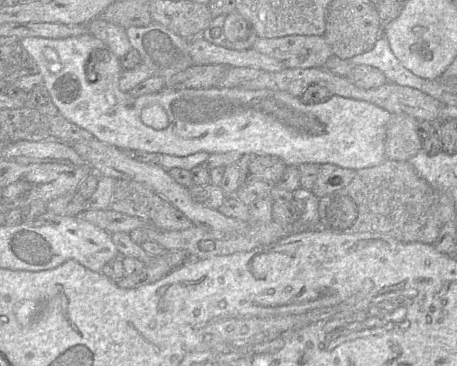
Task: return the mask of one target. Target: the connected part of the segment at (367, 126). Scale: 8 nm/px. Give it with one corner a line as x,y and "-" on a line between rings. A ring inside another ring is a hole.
85,33
79,36
62,39
25,37
20,39
19,43
24,47
24,49
30,54
30,56
37,64
38,72
43,77
43,85
47,89
52,102
57,107
58,113
65,117
68,121
76,124
80,128
87,130
98,141
117,147
121,150
139,150
149,153
159,153
179,157
189,156
201,151
207,152
209,154
238,152
241,155
244,155
249,153
257,153
276,156
282,159
287,166
299,166
301,164
319,164
321,166
323,164
334,164
343,168
353,169
355,171
360,170
362,168
377,166
383,163
385,160
387,160
385,155
385,138
387,124
391,119
392,114
384,110
383,108
366,101
355,100
341,96
332,96
329,100
323,103
305,104
300,100
300,98
292,96
291,94
284,91
273,91
269,89
246,90
240,87
220,88
217,86
209,88
193,88
183,90
173,90
164,88
157,93
146,94
140,97
133,97
128,92
123,92
119,88
119,77
122,71
120,59
108,50
106,53
103,50
105,49
104,43
102,43
99,39
97,39
90,33
-
152,104
158,104
165,110
168,118
168,126
166,128
156,130
145,125
142,122
140,118
141,111
146,106

